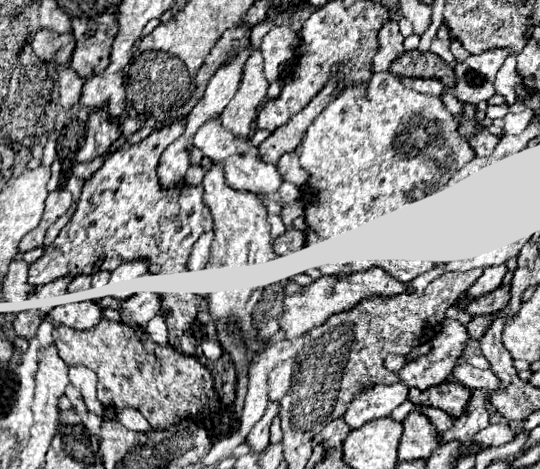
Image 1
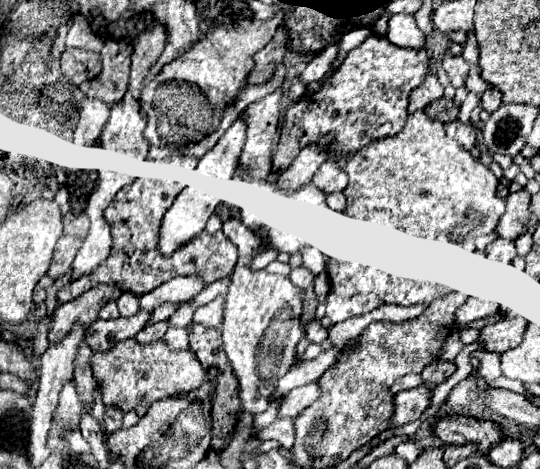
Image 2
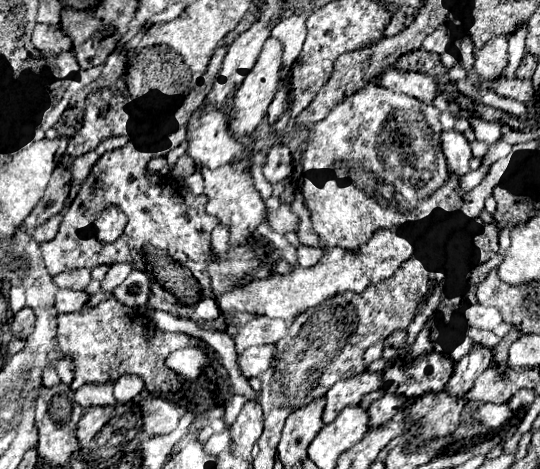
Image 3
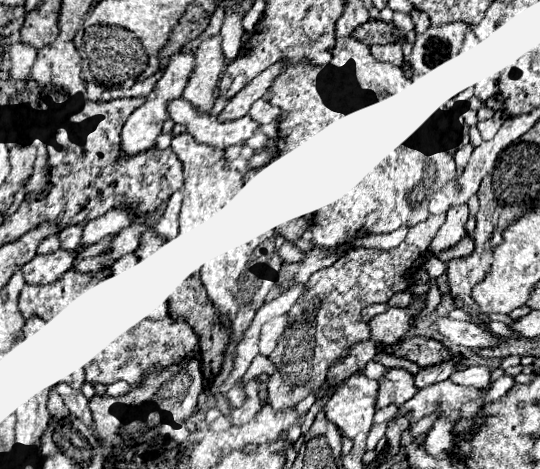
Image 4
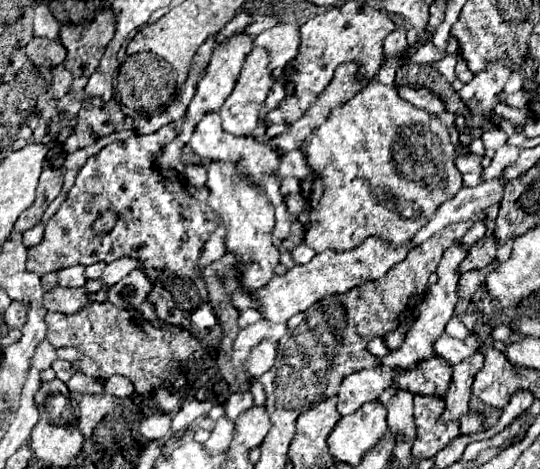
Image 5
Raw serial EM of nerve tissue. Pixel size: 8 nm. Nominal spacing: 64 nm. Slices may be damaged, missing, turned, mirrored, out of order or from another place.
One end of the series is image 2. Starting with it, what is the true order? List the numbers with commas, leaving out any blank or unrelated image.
2, 4, 1, 5, 3

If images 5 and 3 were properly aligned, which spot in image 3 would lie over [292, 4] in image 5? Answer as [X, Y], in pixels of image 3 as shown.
[296, 0]

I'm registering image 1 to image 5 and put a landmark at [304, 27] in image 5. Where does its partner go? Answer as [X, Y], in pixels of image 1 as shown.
[304, 24]

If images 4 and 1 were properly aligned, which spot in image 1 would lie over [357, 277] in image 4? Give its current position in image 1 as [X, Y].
[379, 321]

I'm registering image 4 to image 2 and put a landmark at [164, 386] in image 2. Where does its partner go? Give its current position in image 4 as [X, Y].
[150, 346]

